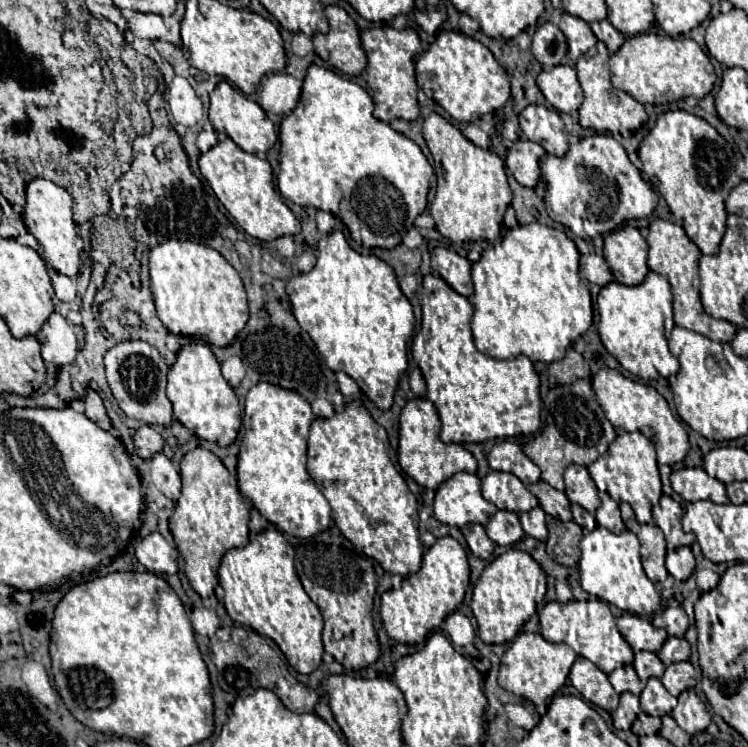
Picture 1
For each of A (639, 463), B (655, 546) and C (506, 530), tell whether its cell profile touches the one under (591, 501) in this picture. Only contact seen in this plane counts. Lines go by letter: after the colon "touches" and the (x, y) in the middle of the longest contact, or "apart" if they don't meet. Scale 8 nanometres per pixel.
A: touches (592, 479)
B: apart
C: apart

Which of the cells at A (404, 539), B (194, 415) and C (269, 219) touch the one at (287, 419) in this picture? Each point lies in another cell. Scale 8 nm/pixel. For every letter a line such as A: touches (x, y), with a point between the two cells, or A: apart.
A: touches (311, 476)
B: touches (241, 420)
C: apart

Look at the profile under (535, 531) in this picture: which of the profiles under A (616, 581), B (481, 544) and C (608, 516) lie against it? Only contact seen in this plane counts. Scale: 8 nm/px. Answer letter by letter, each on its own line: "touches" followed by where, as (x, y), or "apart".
A: apart
B: apart
C: apart

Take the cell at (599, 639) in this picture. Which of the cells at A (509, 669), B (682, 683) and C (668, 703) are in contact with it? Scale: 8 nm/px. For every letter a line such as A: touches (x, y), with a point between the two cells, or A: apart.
A: touches (558, 642)
B: apart
C: apart

